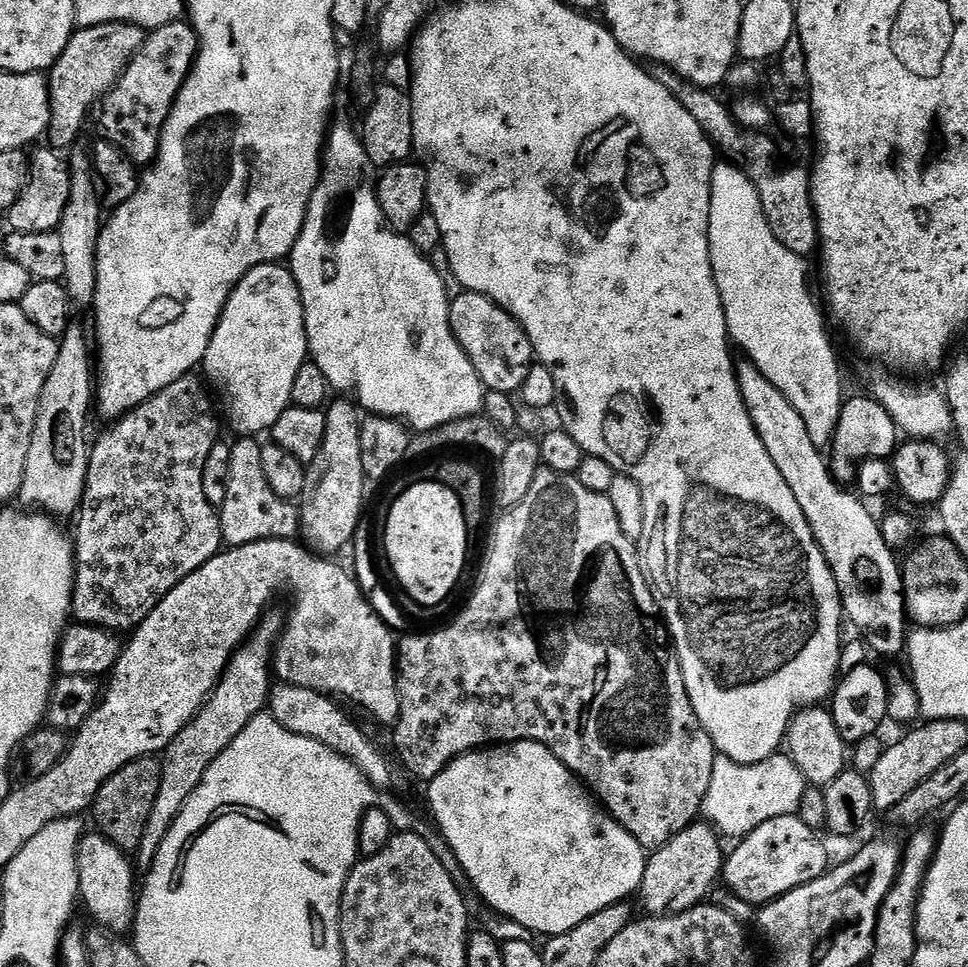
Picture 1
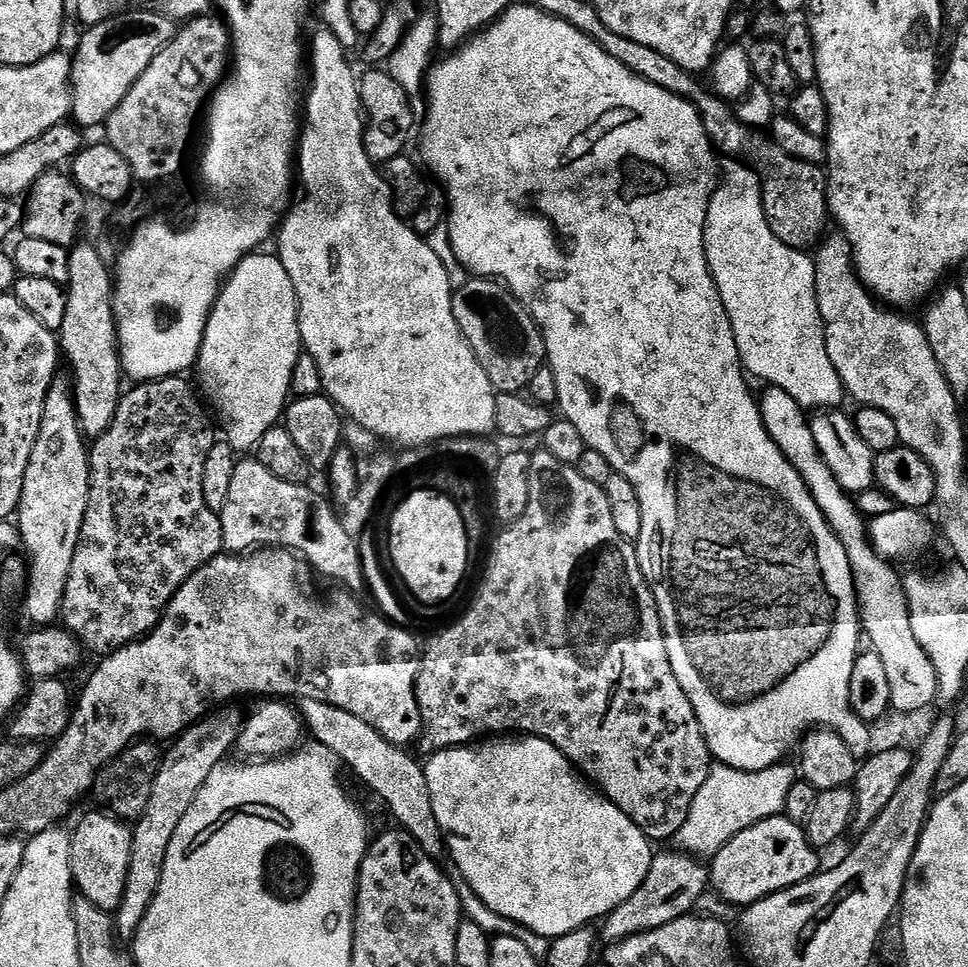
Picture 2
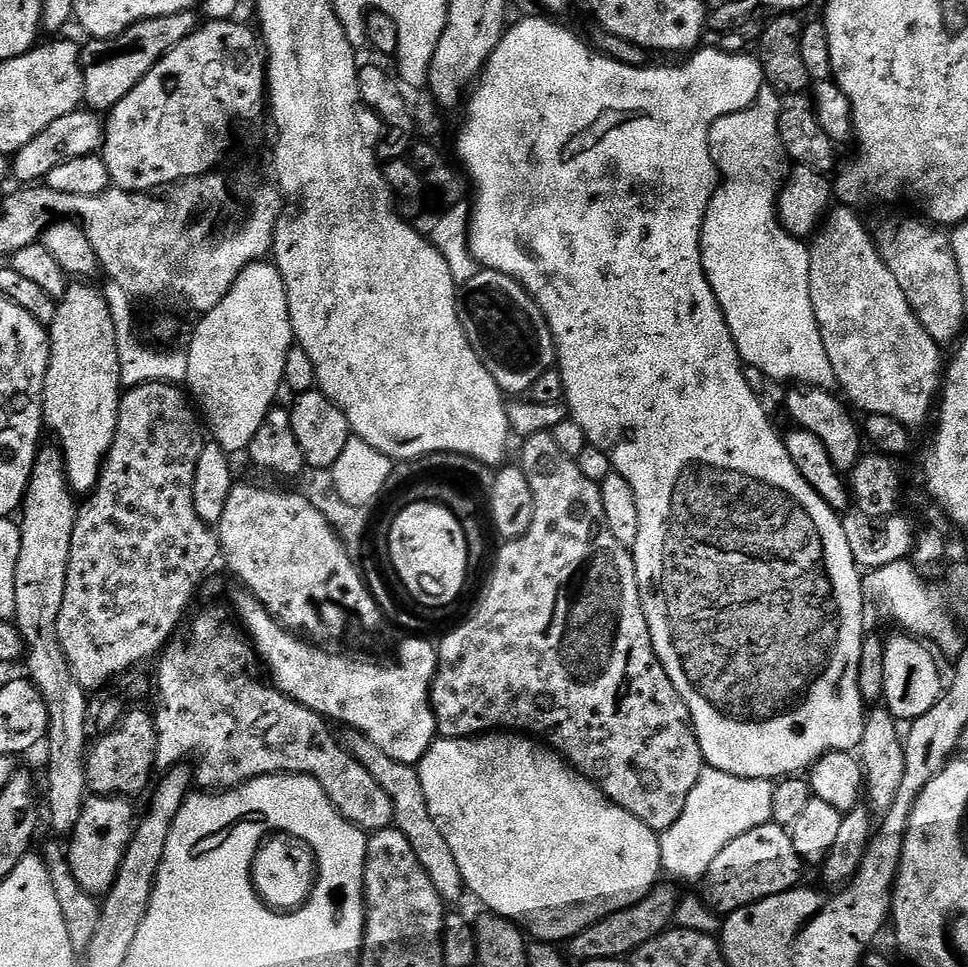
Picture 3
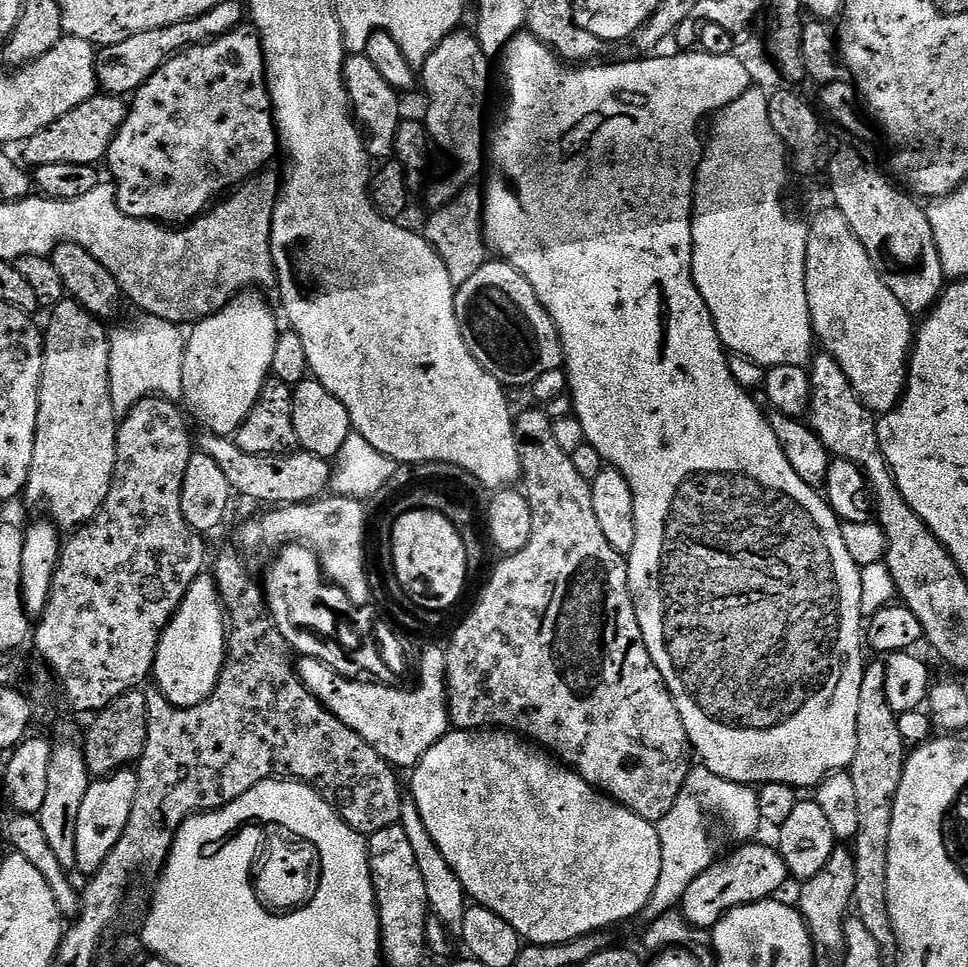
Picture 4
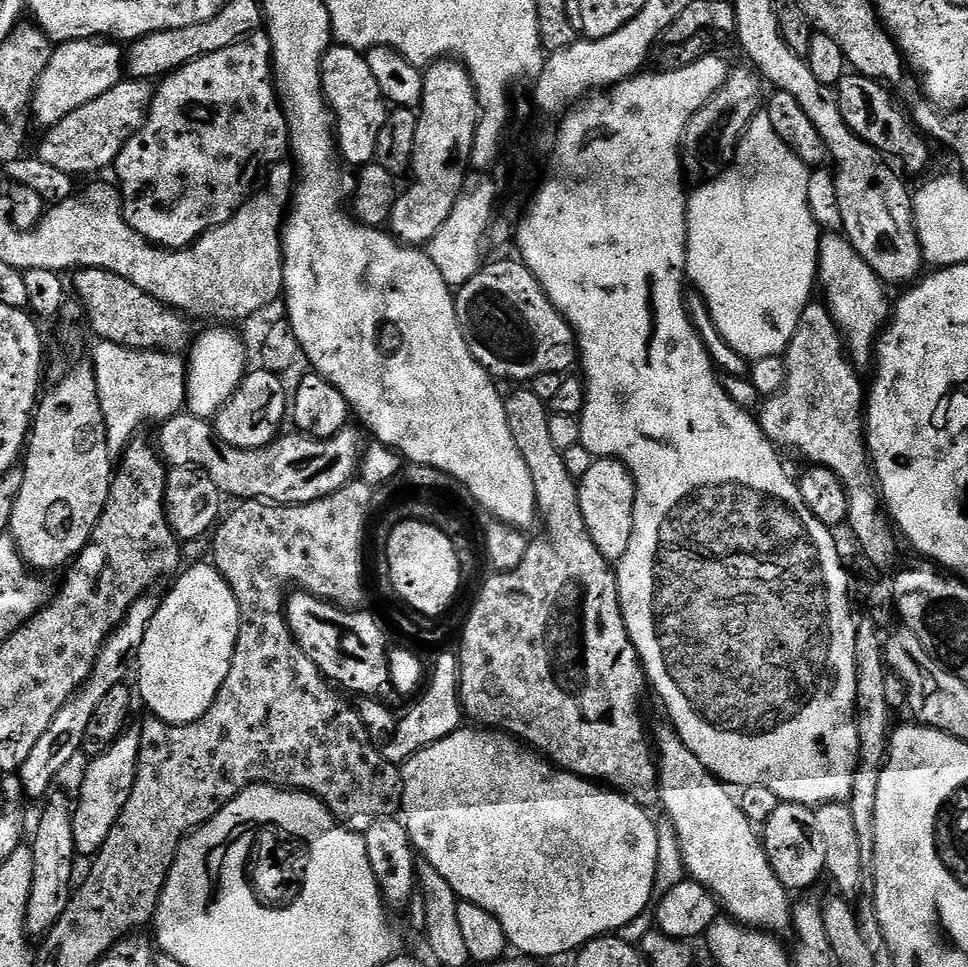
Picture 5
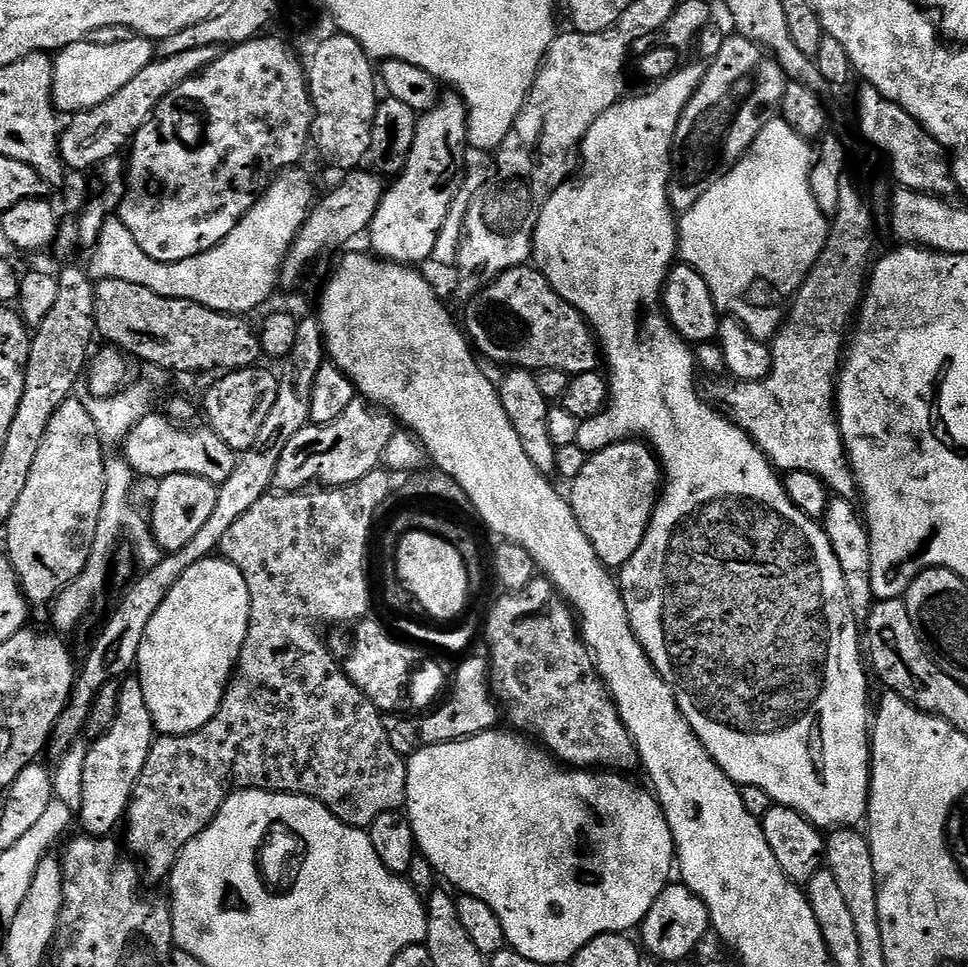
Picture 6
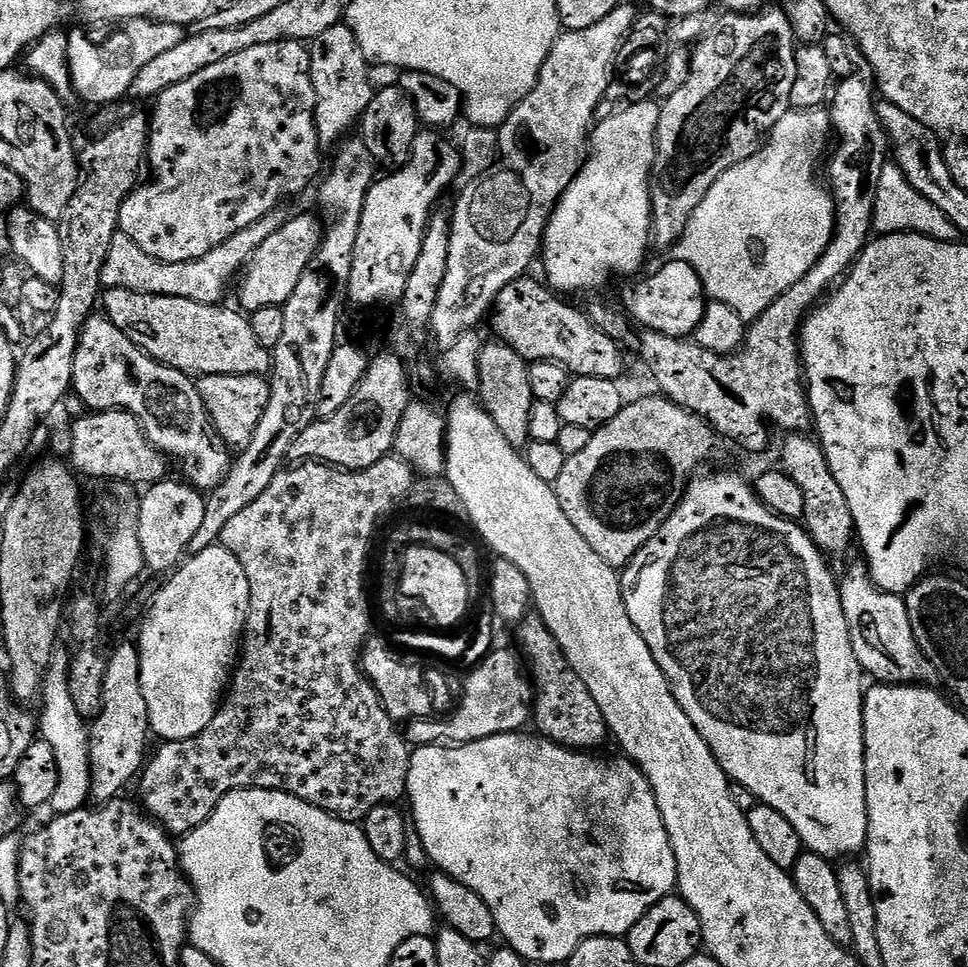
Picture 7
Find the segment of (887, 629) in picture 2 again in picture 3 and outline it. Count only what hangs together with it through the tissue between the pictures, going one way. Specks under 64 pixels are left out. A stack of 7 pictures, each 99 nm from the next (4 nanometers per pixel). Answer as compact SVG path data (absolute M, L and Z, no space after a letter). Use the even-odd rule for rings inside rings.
M908 634L899 635L892 637L889 635L884 645L886 672L882 704L895 721L911 722L922 714L926 714L930 706L939 702L942 695L940 668L936 665L935 658L932 657L933 649L927 643Z

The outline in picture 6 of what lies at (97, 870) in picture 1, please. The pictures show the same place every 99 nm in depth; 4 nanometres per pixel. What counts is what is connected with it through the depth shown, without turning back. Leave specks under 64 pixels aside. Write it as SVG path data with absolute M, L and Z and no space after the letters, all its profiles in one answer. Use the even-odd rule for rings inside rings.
M128 678L120 684L118 694L118 714L114 718L114 724L106 734L95 737L87 745L82 766L82 806L78 810L78 824L89 836L112 836L115 828L121 827L122 821L128 815L128 803L132 801L132 791L142 774L142 766L146 766L146 758L152 749L154 729L150 710L146 706L146 694L142 694L142 686L139 679Z

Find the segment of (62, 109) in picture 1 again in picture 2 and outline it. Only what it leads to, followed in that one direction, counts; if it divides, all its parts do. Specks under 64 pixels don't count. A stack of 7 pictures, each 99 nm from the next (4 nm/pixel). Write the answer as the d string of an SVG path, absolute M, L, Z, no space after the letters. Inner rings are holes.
M128 12L125 16L109 15L100 24L93 24L71 53L72 89L71 119L77 128L99 129L118 110L122 98L130 94L134 82L154 62L154 58L176 36L177 21L160 12Z

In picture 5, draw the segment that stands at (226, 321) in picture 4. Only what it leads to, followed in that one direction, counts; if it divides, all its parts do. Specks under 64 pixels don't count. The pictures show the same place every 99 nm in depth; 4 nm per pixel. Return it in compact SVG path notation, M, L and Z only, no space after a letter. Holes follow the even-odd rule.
M212 326L209 332L195 337L186 356L188 370L187 411L203 420L211 421L220 407L238 390L249 371L248 352L244 344L231 332L228 326Z

